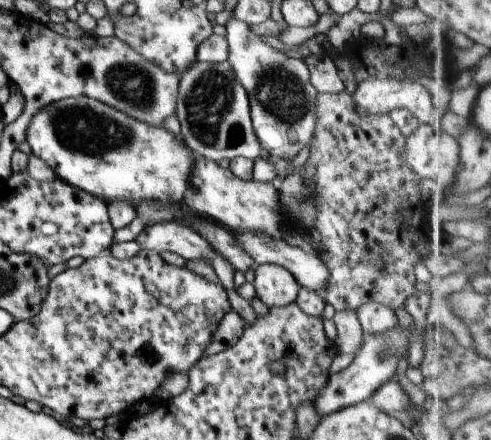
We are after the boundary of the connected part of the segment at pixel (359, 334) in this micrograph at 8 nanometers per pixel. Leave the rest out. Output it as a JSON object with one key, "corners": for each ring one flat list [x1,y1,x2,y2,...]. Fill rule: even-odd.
{"corners":[[357,310,336,311,333,317,337,328,337,337,334,345,338,352,342,354,355,355,360,350,364,339,360,321,356,314]]}

